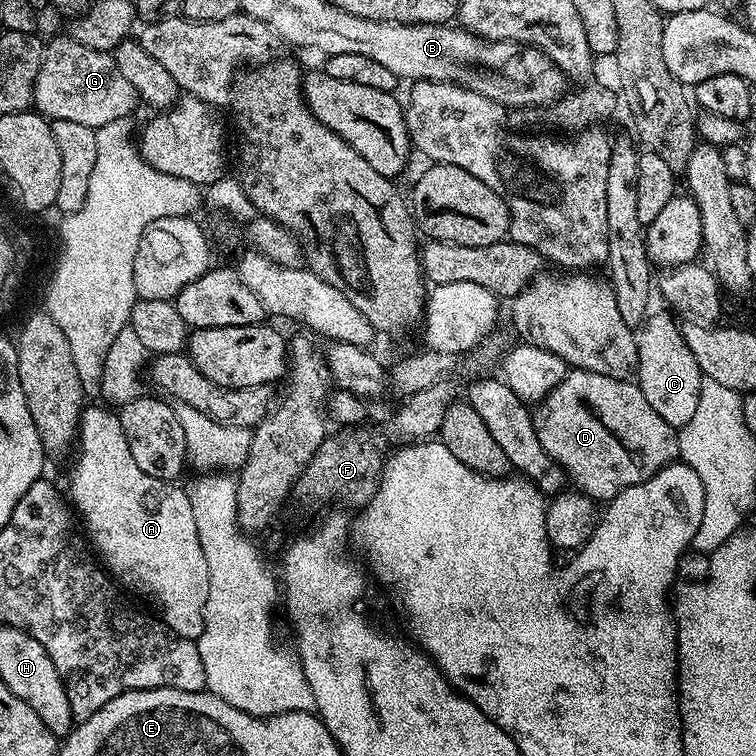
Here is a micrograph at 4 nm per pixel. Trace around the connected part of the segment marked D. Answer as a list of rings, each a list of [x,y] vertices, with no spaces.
[[[579,370],[569,371],[565,380],[560,381],[547,397],[539,401],[538,407],[534,412],[534,423],[536,433],[538,434],[538,442],[542,442],[542,446],[546,450],[546,454],[550,457],[554,464],[560,465],[564,469],[564,475],[569,481],[572,480],[577,489],[583,492],[585,496],[592,497],[597,502],[610,502],[622,490],[626,490],[630,486],[634,486],[638,482],[646,482],[658,470],[662,470],[666,465],[673,463],[680,454],[680,442],[678,439],[677,429],[670,426],[670,422],[665,422],[650,406],[650,402],[646,402],[646,394],[642,394],[639,384],[631,379],[615,380],[609,376],[602,374],[594,374],[593,372],[582,372]]]

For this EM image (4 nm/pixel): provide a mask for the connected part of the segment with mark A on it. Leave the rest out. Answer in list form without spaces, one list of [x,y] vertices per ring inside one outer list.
[[[85,407],[80,416],[78,443],[74,448],[76,461],[68,476],[67,495],[70,497],[71,507],[78,516],[80,511],[83,531],[86,536],[88,531],[87,539],[90,544],[92,539],[91,547],[102,561],[103,567],[125,589],[128,587],[130,591],[145,596],[160,611],[157,612],[159,619],[164,621],[170,631],[187,640],[196,641],[202,634],[204,625],[206,594],[210,594],[210,570],[206,570],[206,554],[202,552],[199,542],[188,492],[176,488],[180,486],[175,483],[150,478],[150,474],[144,473],[130,454],[130,445],[126,443],[126,434],[122,434],[119,415],[107,407],[99,407]]]

